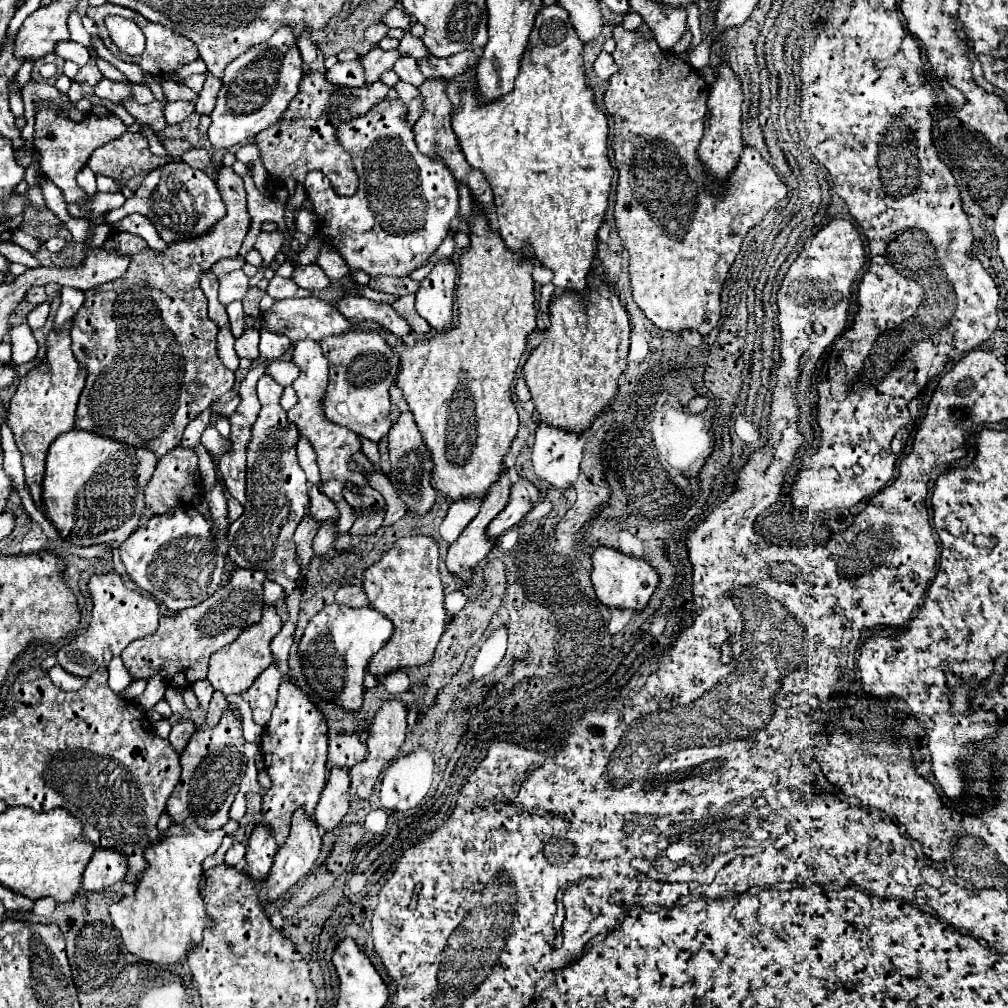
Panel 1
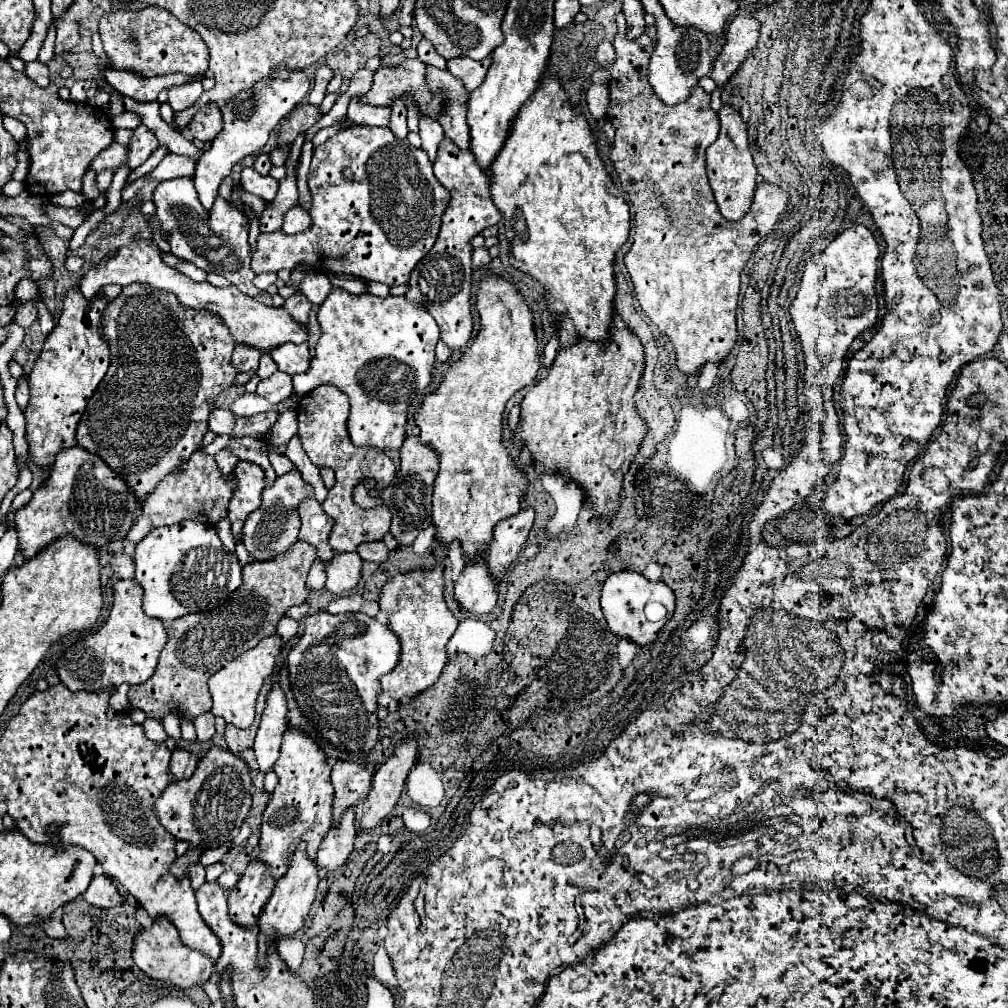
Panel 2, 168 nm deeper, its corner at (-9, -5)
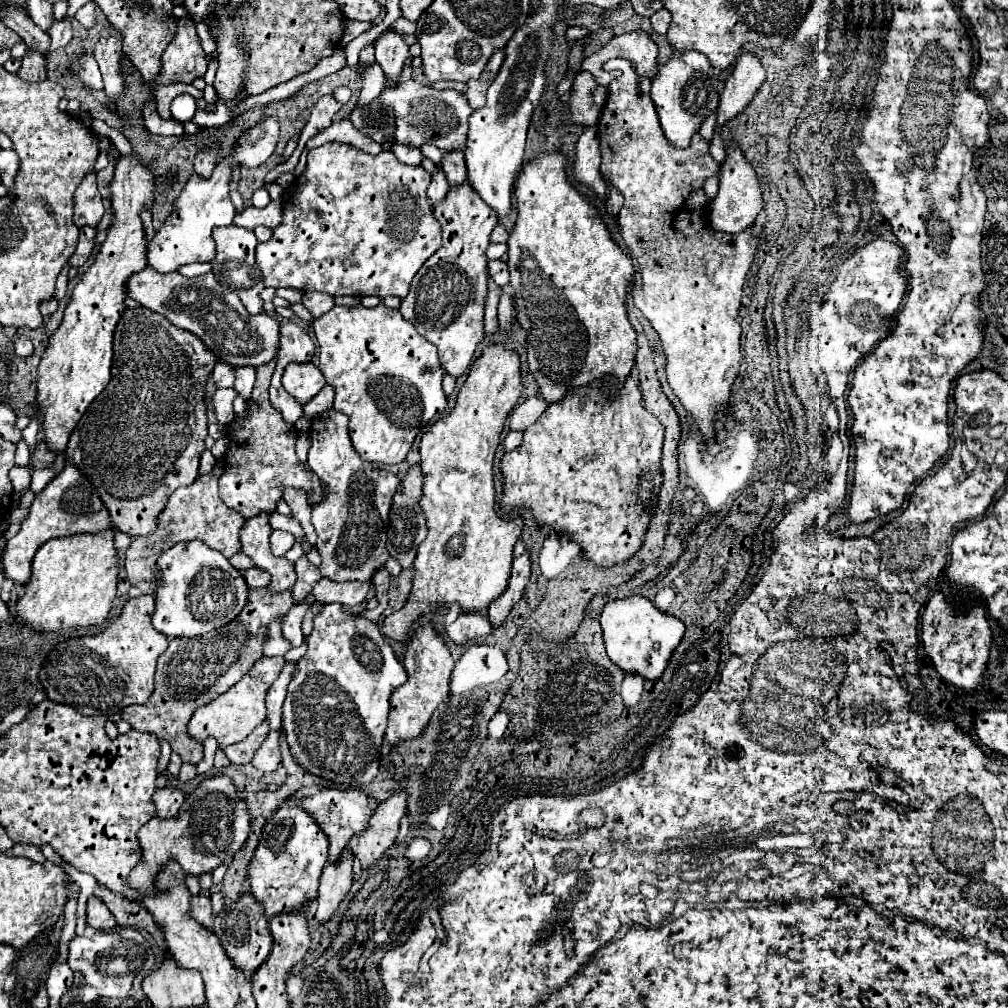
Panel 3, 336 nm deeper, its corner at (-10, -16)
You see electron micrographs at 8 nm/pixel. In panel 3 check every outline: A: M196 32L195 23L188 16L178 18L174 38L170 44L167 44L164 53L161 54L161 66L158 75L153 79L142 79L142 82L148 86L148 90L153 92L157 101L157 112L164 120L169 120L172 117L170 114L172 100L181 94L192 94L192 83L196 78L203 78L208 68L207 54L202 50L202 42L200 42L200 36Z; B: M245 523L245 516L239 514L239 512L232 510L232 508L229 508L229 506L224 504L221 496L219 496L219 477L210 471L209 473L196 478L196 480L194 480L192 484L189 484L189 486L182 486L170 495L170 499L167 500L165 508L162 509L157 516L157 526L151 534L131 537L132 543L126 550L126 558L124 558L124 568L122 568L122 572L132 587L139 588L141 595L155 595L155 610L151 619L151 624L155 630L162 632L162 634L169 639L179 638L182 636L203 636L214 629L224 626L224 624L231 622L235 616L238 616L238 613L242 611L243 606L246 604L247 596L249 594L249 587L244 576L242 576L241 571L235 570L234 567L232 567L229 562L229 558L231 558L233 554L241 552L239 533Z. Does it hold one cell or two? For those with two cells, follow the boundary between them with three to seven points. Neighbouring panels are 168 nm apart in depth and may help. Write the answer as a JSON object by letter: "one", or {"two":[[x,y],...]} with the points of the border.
{"A":{"two":[[191,84],[180,82],[168,83],[165,86],[159,86],[153,93]]},"B":{"two":[[228,559],[201,540],[178,541],[165,548],[155,560],[155,594]]}}

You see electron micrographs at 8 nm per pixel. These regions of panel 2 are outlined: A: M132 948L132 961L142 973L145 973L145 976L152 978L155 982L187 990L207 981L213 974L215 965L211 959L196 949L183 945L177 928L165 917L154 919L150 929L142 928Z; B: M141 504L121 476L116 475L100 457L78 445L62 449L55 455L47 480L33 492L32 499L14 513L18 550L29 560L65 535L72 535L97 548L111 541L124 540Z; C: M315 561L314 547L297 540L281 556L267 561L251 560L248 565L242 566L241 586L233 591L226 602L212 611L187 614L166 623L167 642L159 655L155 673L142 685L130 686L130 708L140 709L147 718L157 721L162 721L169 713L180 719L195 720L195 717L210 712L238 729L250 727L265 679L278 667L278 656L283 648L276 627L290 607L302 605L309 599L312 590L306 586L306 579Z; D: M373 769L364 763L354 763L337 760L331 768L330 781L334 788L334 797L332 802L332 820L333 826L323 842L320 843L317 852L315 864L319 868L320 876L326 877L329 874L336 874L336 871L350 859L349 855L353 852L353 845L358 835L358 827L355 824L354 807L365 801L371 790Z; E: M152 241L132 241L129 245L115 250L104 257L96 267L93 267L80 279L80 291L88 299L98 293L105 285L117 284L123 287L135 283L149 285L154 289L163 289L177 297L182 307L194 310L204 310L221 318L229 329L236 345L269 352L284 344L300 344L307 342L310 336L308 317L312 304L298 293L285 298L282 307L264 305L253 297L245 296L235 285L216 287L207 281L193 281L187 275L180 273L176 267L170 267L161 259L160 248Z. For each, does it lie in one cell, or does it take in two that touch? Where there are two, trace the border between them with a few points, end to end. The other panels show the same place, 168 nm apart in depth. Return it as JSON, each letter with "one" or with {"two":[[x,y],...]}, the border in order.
{"A":"one","B":"one","C":{"two":[[275,634],[265,636],[254,646],[235,656],[208,679],[210,711]]},"D":{"two":[[353,808],[350,807],[340,818],[340,821],[334,824]]},"E":{"two":[[282,307],[297,322],[307,326]]}}

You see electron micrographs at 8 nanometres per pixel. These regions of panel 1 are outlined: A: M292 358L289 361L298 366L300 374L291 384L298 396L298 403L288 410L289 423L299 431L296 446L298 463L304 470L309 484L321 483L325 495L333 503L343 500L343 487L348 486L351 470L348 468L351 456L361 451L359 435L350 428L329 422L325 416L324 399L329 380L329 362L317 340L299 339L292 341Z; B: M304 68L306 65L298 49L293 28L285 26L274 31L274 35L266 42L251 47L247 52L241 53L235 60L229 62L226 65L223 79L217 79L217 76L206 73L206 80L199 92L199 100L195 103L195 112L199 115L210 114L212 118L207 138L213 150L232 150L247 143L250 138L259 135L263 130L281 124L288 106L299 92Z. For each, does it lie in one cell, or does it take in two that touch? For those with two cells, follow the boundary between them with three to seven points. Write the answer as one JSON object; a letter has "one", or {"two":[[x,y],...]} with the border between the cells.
{"A":{"two":[[299,437],[304,436],[316,454],[316,463],[321,482]]},"B":{"two":[[223,79],[216,97],[210,114]]}}

